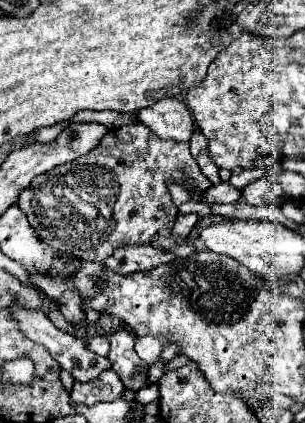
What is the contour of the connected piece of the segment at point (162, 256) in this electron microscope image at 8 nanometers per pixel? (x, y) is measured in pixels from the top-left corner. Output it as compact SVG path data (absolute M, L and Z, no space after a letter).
M128 244L114 250L112 256L108 256L106 266L114 270L116 274L134 274L138 270L148 270L160 264L172 262L176 256L170 252L162 252L158 248L146 246L146 244Z

